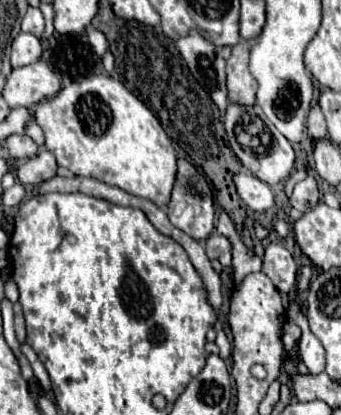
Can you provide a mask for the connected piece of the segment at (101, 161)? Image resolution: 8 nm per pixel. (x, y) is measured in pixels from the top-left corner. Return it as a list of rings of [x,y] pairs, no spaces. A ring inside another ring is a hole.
[[[91,76],[81,82],[65,86],[57,96],[43,100],[35,108],[35,120],[45,132],[45,146],[55,154],[57,164],[69,168],[77,176],[89,176],[109,186],[117,186],[129,194],[143,196],[157,206],[165,206],[171,196],[171,188],[177,172],[177,154],[171,138],[161,128],[153,112],[133,96],[119,80],[111,76]]]

